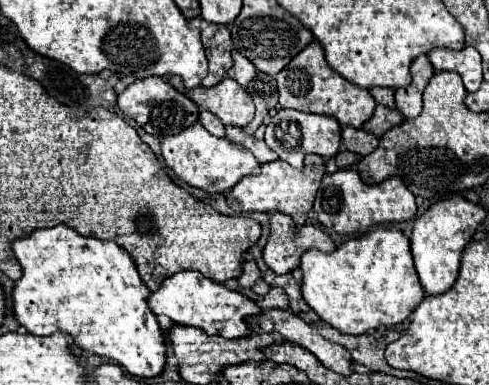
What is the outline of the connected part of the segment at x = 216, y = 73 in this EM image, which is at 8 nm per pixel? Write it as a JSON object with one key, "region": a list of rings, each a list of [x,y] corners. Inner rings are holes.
{"region":[[[193,18],[189,20],[189,26],[197,26],[201,30],[201,38],[203,38],[203,46],[207,50],[207,60],[209,60],[209,74],[203,78],[201,86],[211,88],[217,82],[221,82],[227,74],[227,70],[233,66],[231,60],[231,34],[225,26],[217,26],[217,24],[209,24],[203,18]]]}

